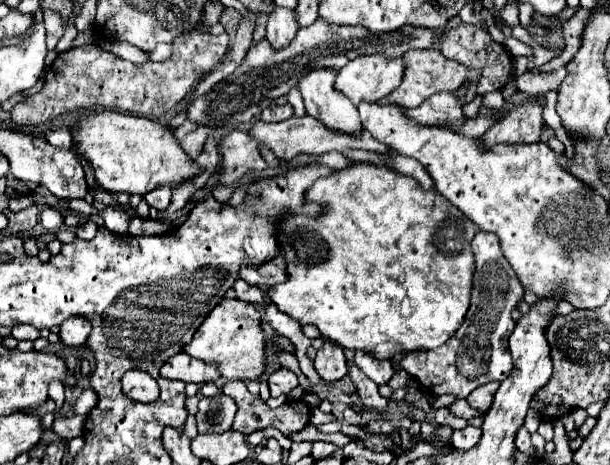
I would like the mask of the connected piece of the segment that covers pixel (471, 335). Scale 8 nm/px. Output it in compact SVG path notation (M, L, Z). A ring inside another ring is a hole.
M477 232L471 246L477 270L473 278L471 308L465 316L465 322L443 346L429 352L407 352L399 362L401 368L433 396L453 394L455 398L467 398L477 386L491 380L501 382L511 372L511 352L507 348L507 340L515 328L511 310L523 298L523 286L513 268L507 264L495 234Z

